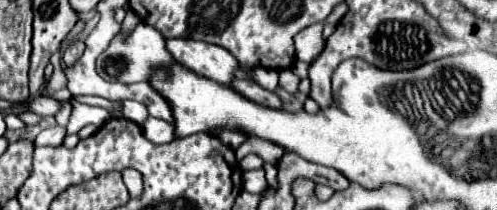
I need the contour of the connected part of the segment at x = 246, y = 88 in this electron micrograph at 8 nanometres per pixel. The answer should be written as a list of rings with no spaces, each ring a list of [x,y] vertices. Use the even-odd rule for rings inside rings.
[[[233,81],[233,89],[237,89],[241,95],[245,93],[245,97],[249,97],[251,101],[255,101],[259,105],[265,105],[271,109],[281,109],[281,99],[277,97],[277,93],[263,89],[253,81]]]

